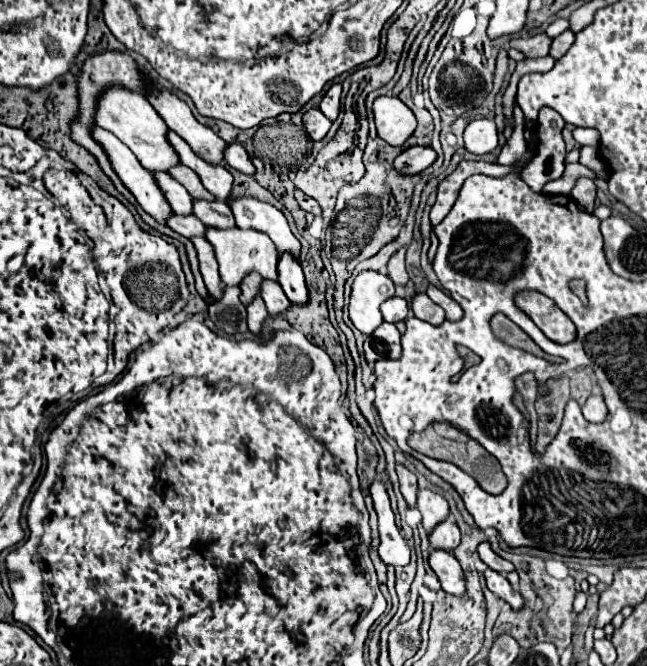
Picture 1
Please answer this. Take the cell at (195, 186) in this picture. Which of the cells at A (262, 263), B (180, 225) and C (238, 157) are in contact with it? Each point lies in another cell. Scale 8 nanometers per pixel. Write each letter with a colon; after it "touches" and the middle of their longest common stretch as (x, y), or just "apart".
A: apart
B: apart
C: apart

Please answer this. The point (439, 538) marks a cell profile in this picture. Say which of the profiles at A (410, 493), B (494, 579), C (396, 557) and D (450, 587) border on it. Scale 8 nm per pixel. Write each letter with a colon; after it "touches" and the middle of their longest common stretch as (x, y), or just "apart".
A: apart
B: apart
C: apart
D: touches (442, 550)

